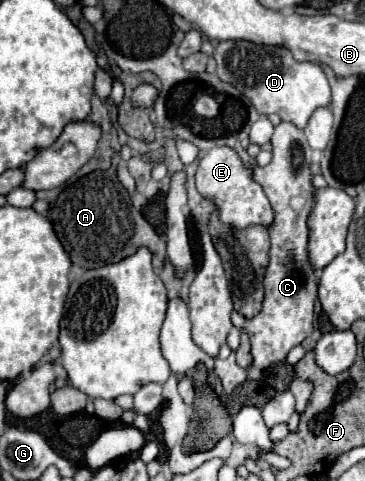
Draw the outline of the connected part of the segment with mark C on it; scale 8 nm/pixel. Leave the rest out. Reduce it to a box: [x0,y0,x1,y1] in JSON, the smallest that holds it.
[234,122,318,378]

